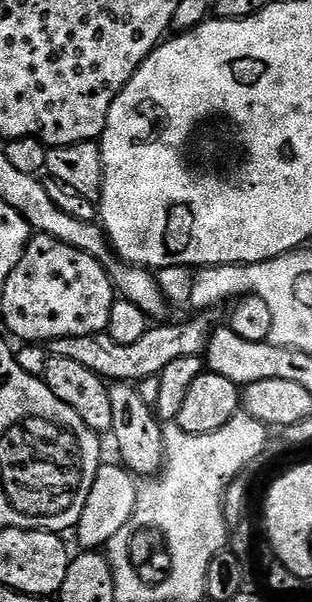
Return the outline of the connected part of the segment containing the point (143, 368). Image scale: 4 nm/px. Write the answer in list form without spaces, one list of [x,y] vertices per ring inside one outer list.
[[[192,319],[189,323],[164,323],[161,327],[149,326],[141,339],[131,345],[118,345],[106,333],[87,335],[86,337],[70,337],[69,339],[53,339],[50,344],[51,354],[55,357],[66,357],[70,361],[78,361],[78,365],[86,365],[105,381],[115,381],[136,385],[140,380],[159,376],[170,361],[178,361],[178,357],[200,355],[208,346],[210,326],[204,319]]]

